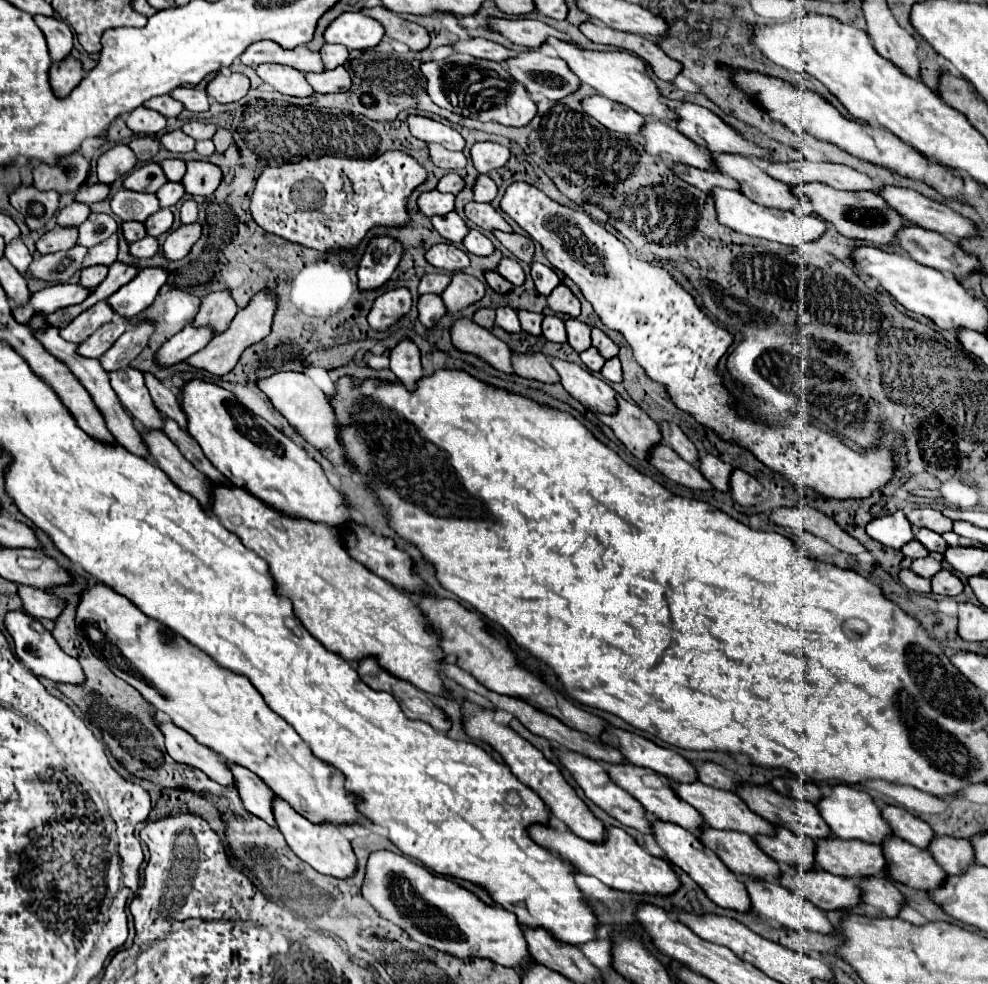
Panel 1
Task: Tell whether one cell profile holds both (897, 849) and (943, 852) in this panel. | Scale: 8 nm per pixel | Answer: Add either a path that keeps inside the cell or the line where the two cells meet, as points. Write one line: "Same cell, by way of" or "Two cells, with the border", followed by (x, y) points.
Two cells, with the border (928, 850), (930, 851), (930, 854), (932, 854), (932, 856), (936, 859), (936, 862), (945, 870), (945, 873), (948, 874), (948, 876)

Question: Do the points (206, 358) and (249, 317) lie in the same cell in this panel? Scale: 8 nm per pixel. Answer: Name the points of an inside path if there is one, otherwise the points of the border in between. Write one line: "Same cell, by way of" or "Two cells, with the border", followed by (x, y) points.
Same cell, by way of (233, 344)

